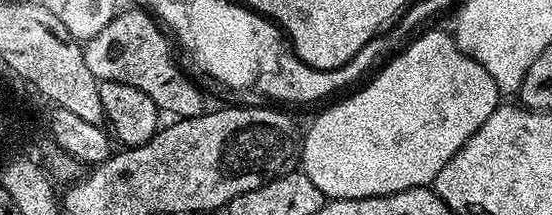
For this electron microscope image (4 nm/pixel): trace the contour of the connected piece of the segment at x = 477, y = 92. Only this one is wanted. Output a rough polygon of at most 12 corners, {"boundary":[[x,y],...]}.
{"boundary":[[451,33],[413,37],[303,131],[325,199],[431,187],[501,105]]}

